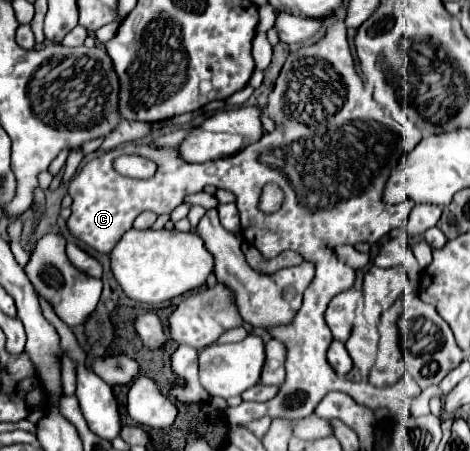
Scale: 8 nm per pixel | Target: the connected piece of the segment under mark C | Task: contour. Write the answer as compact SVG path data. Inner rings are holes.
M337 20L329 28L327 36L323 40L319 40L317 44L303 46L303 48L289 54L289 58L287 58L287 62L277 78L277 84L275 84L273 92L269 94L267 114L269 114L269 118L273 118L277 122L277 130L273 134L265 134L259 142L247 146L245 150L241 150L233 156L221 158L221 160L213 160L213 162L205 162L205 164L189 164L189 162L183 162L177 148L157 148L153 144L133 144L133 142L91 158L81 168L77 178L73 178L69 182L69 196L73 198L73 204L71 204L73 214L67 220L67 228L71 230L73 236L77 236L85 244L93 246L97 252L109 254L113 250L113 246L119 242L119 238L123 238L123 234L133 226L133 220L141 212L151 210L155 214L169 214L183 202L183 198L187 194L201 192L203 186L215 186L215 188L223 188L223 190L233 192L235 198L239 200L243 238L251 240L251 244L261 252L261 256L265 260L277 256L281 250L295 250L307 262L315 264L315 278L303 294L303 304L301 304L301 310L297 312L297 318L293 318L293 322L289 326L273 326L273 330L269 330L269 334L273 338L283 340L289 346L289 354L287 354L287 362L285 362L285 368L287 368L285 384L279 388L277 396L271 398L269 402L263 402L263 404L241 402L237 408L227 408L225 414L227 414L229 422L247 424L247 422L259 420L263 416L289 418L289 420L305 418L305 416L313 414L315 406L321 402L321 398L333 390L349 394L357 404L367 406L371 410L387 408L391 412L399 412L405 406L405 396L403 396L403 390L399 384L389 386L389 388L377 388L377 386L363 384L363 382L351 382L351 380L339 376L335 370L331 370L325 354L327 354L329 344L333 342L333 334L331 334L323 314L325 314L331 298L343 290L349 290L356 278L355 270L351 269L351 266L347 266L343 260L339 260L337 246L355 246L357 242L373 244L373 242L379 242L389 232L390 238L393 239L396 238L397 226L403 228L407 224L413 202L401 202L401 204L387 206L387 202L381 202L381 190L385 190L385 182L387 182L389 174L393 174L393 166L397 166L397 162L401 160L401 154L407 154L409 150L413 150L413 146L417 146L417 142L421 142L421 130L413 122L407 122L407 124L397 122L395 118L391 118L389 112L385 112L383 106L379 106L375 102L369 86L355 70L355 60L351 56L351 48L347 42L347 28L345 28L343 20ZM315 106L341 106L341 108L335 114L327 116L325 122L315 122ZM117 154L139 154L139 156L151 158L157 162L157 174L153 178L147 178L147 180L123 178L113 170L113 160L117 158ZM267 182L279 184L281 190L285 192L283 208L277 214L269 214L269 216L259 212L259 208L255 206L255 198L259 198L261 188Z

